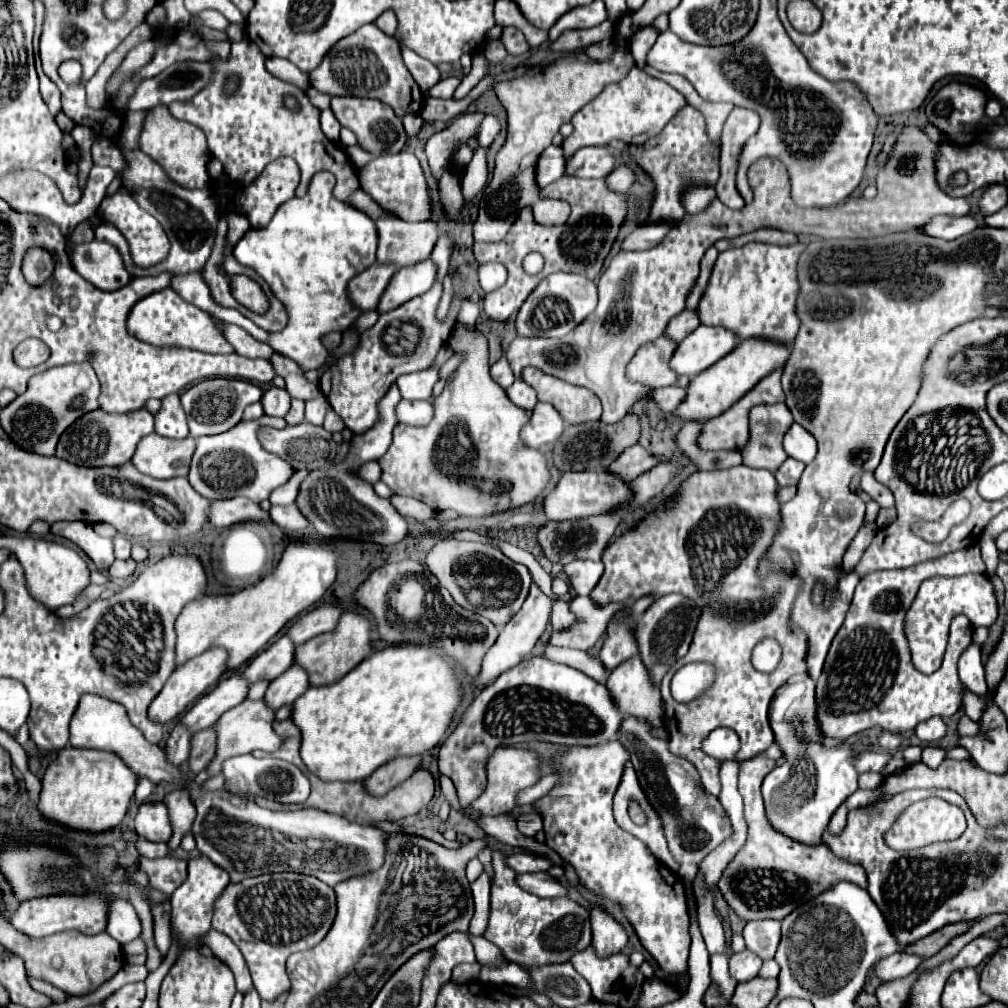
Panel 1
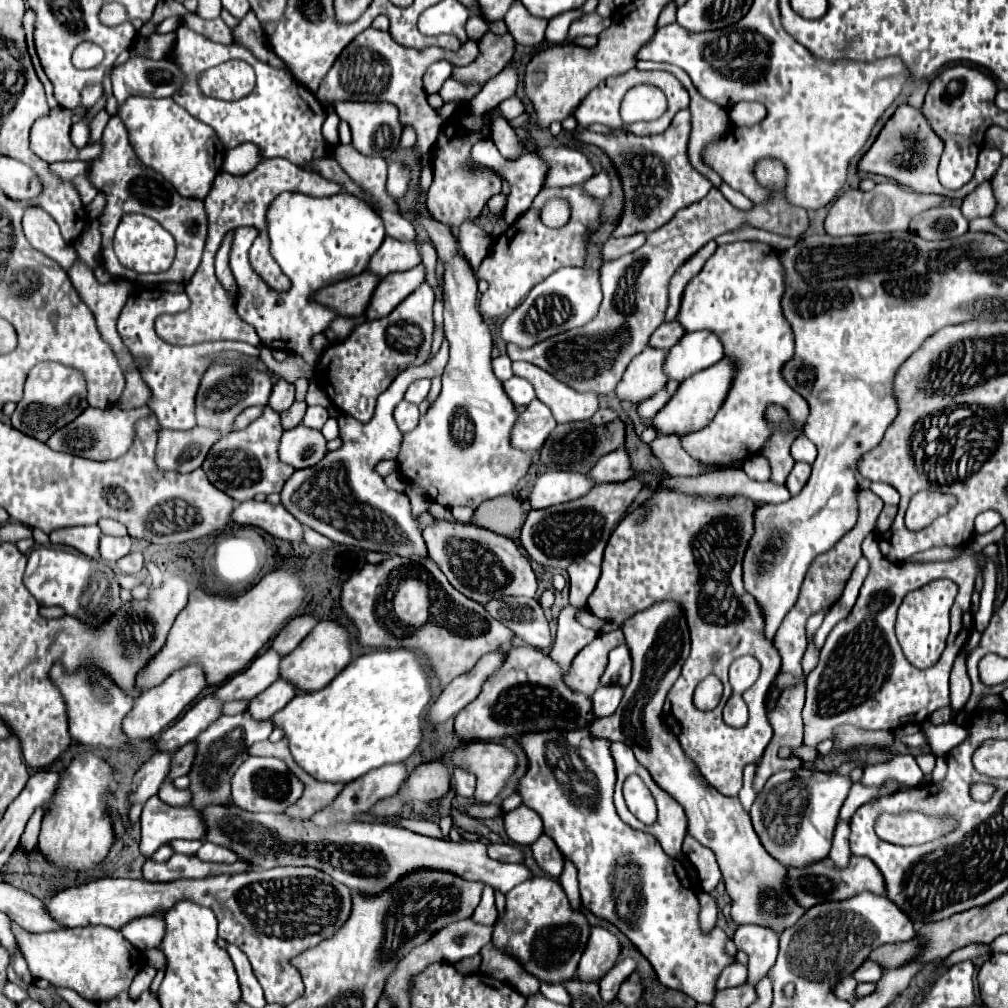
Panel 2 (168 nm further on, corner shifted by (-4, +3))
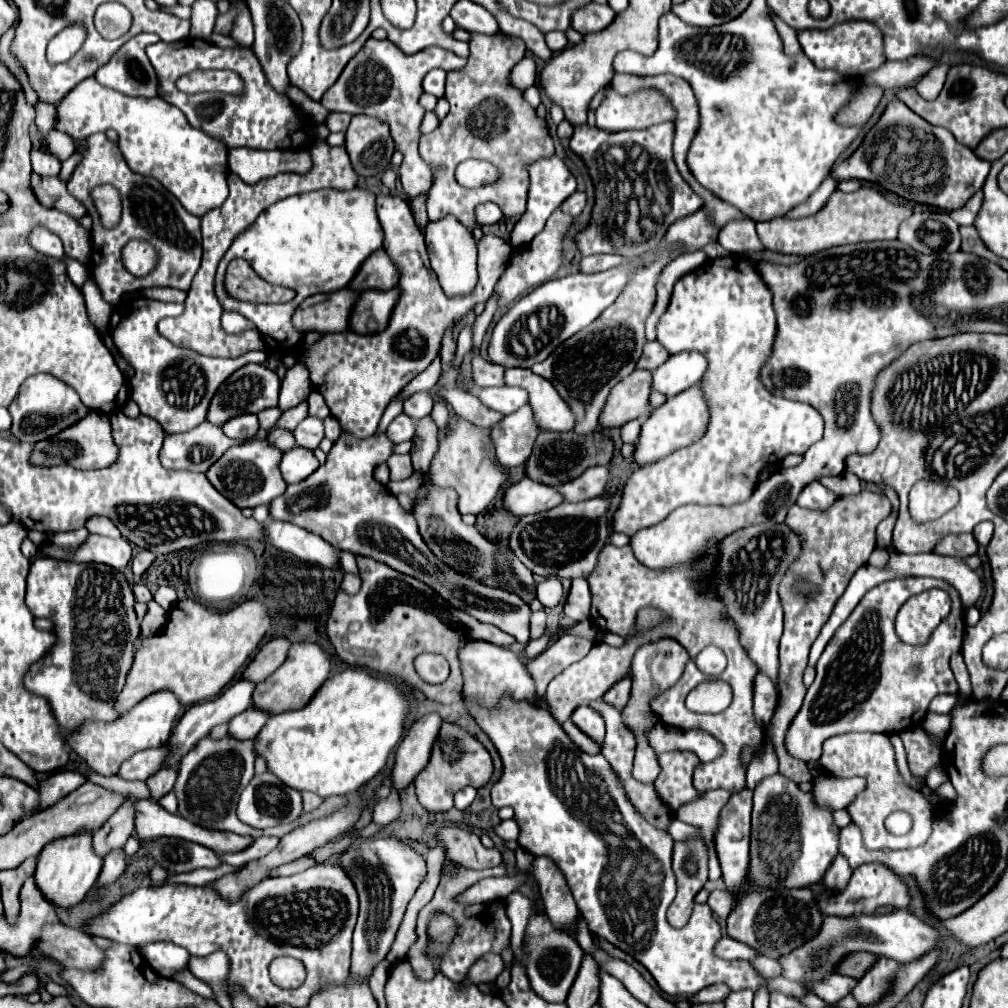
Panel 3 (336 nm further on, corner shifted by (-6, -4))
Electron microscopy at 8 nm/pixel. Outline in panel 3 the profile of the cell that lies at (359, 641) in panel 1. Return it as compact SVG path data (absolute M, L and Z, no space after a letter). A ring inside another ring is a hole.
M308 641L294 643L292 649L288 651L288 661L284 661L284 665L280 665L280 669L276 669L276 673L272 673L268 679L264 679L256 687L254 705L270 711L272 715L282 713L282 711L300 709L316 695L316 691L322 687L322 683L330 677L330 671L332 671L330 657L324 653L324 649L318 643L308 643Z

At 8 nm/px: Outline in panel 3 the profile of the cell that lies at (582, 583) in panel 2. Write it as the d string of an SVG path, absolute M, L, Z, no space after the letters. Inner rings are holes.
M586 577L572 579L572 589L564 603L564 613L576 623L588 621L590 617L590 585Z

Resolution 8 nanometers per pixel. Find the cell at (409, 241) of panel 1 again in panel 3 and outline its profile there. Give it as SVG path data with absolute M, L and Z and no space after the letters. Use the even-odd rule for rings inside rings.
M378 249L376 253L372 253L372 257L368 257L368 261L364 261L364 265L360 267L360 271L350 281L348 287L358 293L368 291L368 289L386 291L386 289L396 287L398 281L400 281L398 265L388 257L384 249Z

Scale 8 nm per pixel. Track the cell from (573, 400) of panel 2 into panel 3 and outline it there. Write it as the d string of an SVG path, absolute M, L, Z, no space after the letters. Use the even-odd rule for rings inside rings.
M512 367L506 369L506 385L524 387L530 395L530 407L536 413L536 421L548 431L572 431L576 425L576 415L568 403L556 393L554 385L544 377L532 373L530 369Z

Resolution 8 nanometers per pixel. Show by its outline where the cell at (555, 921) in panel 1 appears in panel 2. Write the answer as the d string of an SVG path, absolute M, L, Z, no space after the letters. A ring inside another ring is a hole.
M534 876L530 878L530 882L522 882L506 894L506 914L494 926L492 946L496 950L502 950L504 954L510 954L510 958L522 964L522 968L528 974L534 974L534 978L538 978L540 982L566 984L566 978L574 978L576 974L576 966L586 948L588 936L590 936L590 924L586 922L582 912L572 910L562 886L552 878Z

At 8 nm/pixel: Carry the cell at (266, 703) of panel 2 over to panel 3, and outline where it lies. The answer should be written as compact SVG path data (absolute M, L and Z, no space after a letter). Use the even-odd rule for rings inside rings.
M252 707L246 709L244 713L240 713L240 717L234 717L230 721L230 735L232 737L240 737L240 739L254 739L260 729L266 725L266 721L270 719L270 713L266 713L260 707Z

